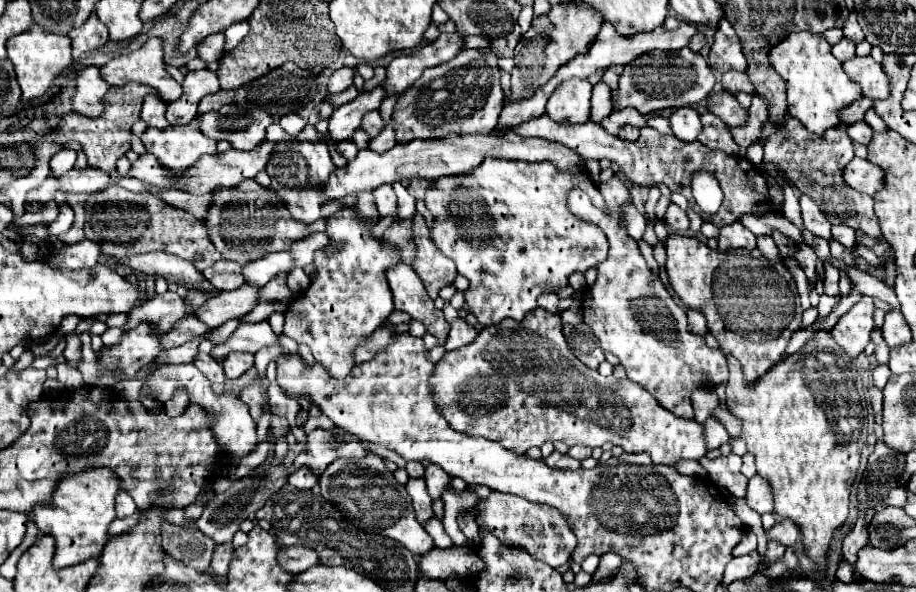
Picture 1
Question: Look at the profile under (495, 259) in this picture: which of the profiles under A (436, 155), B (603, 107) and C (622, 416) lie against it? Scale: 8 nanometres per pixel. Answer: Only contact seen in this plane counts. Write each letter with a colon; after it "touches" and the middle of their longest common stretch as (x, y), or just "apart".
A: touches (511, 159)
B: apart
C: touches (504, 319)

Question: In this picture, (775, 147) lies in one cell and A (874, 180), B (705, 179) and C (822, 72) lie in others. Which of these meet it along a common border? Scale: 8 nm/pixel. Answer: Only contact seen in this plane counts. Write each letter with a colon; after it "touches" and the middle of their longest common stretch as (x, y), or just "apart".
A: touches (849, 184)
B: apart
C: touches (808, 129)

